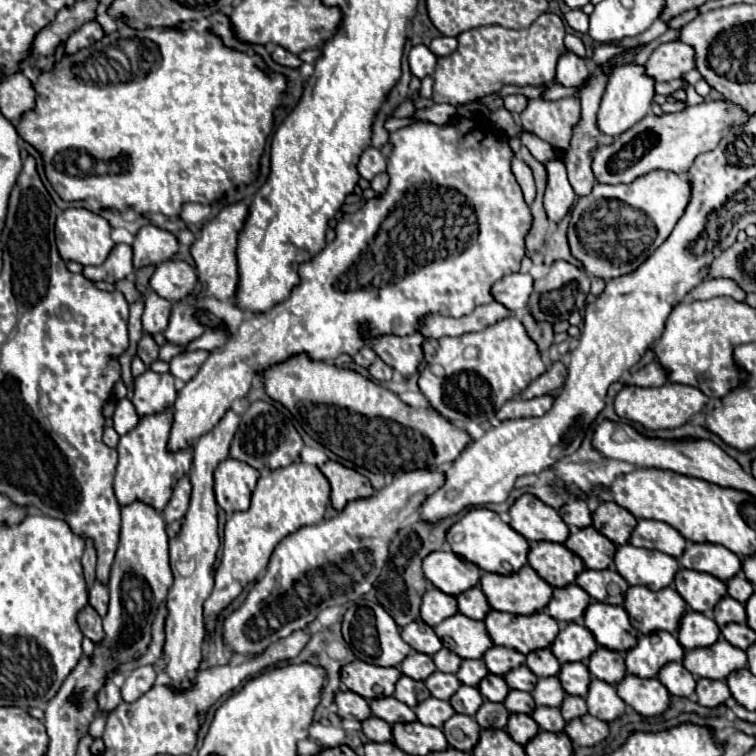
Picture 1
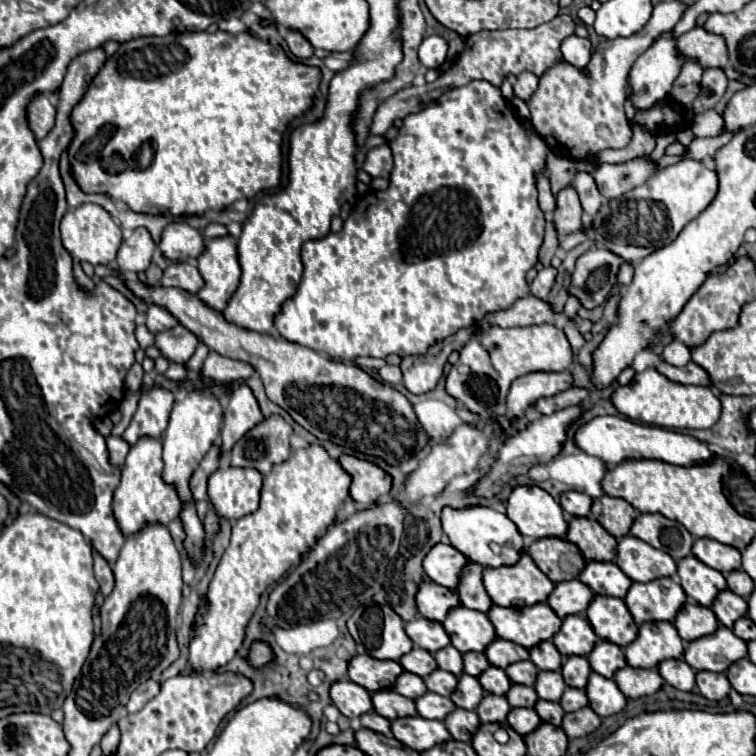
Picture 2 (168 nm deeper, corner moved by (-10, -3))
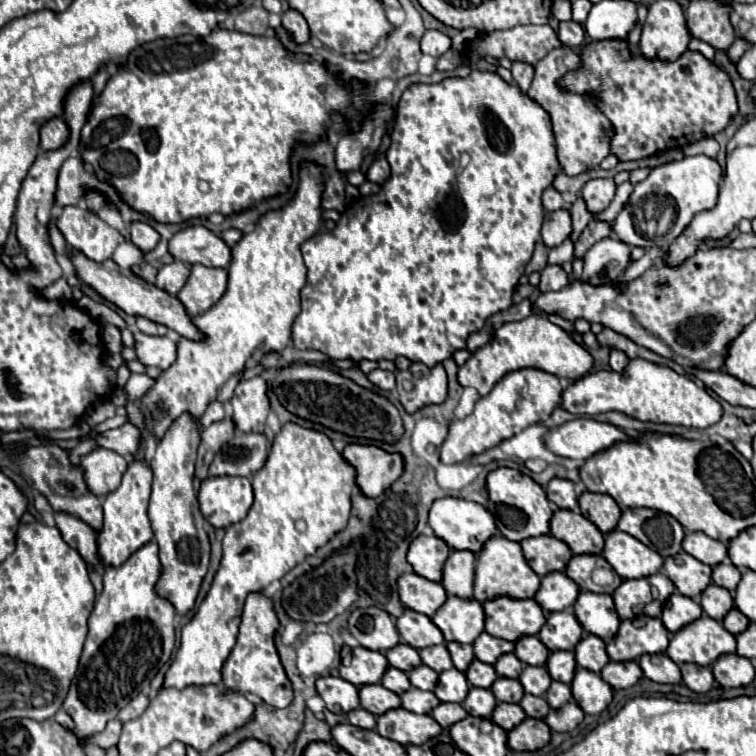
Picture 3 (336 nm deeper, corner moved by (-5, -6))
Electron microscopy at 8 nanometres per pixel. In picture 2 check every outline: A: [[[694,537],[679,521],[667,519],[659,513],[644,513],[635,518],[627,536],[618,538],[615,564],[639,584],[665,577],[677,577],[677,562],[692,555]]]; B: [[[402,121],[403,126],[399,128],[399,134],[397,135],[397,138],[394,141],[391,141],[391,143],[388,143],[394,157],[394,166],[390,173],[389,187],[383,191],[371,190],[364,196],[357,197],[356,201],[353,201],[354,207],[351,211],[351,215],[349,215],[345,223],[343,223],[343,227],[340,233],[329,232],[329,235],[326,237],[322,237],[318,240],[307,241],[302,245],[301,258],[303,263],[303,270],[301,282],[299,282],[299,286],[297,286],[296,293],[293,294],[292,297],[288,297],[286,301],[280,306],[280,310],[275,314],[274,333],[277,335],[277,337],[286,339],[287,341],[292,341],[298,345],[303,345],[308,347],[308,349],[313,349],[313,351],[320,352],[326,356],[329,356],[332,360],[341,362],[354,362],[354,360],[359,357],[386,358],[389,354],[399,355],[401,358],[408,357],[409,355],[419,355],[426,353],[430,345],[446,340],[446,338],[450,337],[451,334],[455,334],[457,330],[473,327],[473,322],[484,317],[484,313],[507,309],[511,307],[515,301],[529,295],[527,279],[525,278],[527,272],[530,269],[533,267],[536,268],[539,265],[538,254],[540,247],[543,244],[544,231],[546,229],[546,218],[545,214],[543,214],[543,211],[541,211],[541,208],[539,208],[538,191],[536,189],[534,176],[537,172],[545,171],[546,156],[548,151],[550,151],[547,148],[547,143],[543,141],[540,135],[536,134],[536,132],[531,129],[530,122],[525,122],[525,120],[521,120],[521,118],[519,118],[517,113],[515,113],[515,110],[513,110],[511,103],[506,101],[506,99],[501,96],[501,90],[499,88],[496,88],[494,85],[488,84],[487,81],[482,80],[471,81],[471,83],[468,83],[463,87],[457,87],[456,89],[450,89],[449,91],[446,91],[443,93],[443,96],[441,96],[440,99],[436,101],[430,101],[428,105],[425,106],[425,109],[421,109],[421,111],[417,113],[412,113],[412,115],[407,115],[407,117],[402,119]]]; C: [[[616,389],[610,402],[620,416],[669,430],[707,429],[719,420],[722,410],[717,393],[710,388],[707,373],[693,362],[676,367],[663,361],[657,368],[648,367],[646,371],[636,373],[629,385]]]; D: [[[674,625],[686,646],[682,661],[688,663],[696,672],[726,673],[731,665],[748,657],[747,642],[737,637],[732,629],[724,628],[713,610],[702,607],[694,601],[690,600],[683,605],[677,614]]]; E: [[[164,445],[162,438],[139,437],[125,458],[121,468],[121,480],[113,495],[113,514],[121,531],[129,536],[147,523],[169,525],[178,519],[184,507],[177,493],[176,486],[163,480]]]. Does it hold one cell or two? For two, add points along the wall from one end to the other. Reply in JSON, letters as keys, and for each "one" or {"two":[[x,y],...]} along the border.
{"A":{"two":[[629,534],[663,550],[676,562]]},"B":"one","C":{"two":[[656,368],[673,382],[709,386]]},"D":{"two":[[720,624],[711,634],[695,638],[685,645]]},"E":"one"}

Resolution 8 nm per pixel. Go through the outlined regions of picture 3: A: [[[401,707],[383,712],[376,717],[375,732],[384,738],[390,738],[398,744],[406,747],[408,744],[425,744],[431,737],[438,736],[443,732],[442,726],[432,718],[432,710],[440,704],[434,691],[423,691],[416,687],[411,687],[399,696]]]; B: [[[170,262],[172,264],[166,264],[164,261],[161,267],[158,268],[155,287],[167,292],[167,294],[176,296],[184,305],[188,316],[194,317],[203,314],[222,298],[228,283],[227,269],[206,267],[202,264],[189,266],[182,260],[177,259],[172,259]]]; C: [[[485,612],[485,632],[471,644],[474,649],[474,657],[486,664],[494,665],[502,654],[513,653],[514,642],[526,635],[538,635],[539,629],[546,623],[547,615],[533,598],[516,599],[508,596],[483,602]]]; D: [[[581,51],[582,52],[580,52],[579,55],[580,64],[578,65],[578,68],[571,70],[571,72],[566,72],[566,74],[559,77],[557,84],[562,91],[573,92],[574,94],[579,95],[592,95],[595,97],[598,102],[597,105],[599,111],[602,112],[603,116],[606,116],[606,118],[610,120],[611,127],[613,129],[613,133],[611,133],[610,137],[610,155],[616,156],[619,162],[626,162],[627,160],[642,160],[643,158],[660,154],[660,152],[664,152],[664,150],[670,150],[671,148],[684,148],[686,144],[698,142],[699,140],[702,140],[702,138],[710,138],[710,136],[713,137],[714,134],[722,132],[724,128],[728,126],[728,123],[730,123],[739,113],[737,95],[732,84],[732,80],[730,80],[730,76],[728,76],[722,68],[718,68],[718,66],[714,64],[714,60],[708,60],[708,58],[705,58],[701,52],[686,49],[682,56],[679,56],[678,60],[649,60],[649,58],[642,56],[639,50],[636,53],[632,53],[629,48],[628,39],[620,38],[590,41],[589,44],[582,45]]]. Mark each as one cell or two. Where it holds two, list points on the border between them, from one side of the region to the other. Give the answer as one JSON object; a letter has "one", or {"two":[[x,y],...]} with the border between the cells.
{"A":{"two":[[400,707],[415,713],[430,714]]},"B":{"two":[[190,266],[187,279],[176,295]]},"C":{"two":[[485,632],[487,631],[495,637],[501,637],[513,643]]},"D":"one"}

